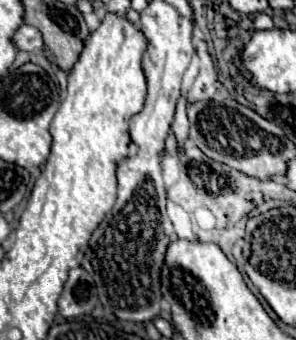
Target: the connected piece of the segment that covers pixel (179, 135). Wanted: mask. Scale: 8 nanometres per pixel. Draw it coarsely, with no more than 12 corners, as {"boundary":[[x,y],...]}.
{"boundary":[[180,98],[175,111],[173,131],[179,154],[189,137],[187,99]]}

